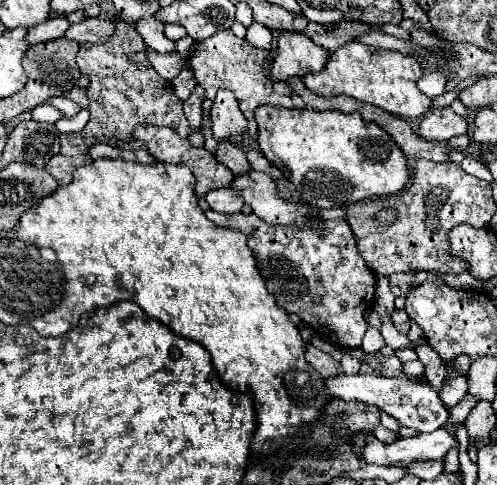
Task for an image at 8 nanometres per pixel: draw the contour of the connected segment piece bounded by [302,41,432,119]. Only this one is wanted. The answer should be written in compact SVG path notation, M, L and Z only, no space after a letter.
M350 41L338 51L332 51L328 57L328 63L324 65L324 71L308 73L302 77L304 85L324 97L332 95L350 95L362 103L370 103L374 107L380 107L384 111L390 111L390 115L416 119L424 115L432 99L426 97L418 87L418 79L422 77L420 65L414 57L398 55L396 51L380 51L376 47L368 47L360 41Z

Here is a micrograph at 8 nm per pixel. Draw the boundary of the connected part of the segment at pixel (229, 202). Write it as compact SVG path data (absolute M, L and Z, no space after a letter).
M232 187L210 191L206 195L206 201L208 201L210 209L214 209L218 213L240 213L242 205L244 205L242 195Z

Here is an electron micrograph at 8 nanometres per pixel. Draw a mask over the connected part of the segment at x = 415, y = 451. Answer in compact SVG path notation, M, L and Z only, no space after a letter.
M444 427L432 433L418 433L410 439L396 439L394 443L380 443L372 433L364 433L366 445L358 453L360 459L374 465L402 465L414 461L432 461L442 459L452 445L456 445L456 437L452 437Z

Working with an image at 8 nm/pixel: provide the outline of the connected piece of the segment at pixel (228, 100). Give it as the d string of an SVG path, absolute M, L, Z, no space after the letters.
M220 89L216 93L210 121L212 121L212 133L218 141L222 139L240 141L248 129L246 117L238 107L236 97L228 89Z

